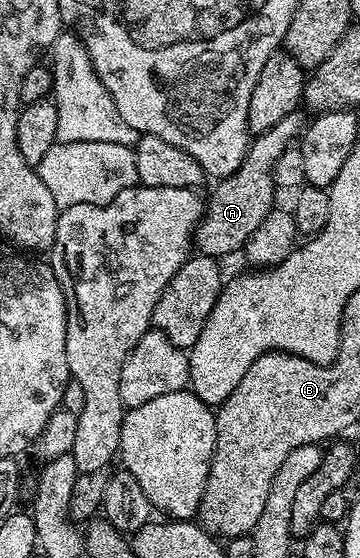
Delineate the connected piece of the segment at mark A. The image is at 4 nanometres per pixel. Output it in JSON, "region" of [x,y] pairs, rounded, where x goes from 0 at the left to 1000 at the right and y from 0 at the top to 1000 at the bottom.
{"region":[[[822,197],[792,204],[769,226],[717,238],[689,256],[686,274],[675,285],[675,296],[647,312],[617,317],[608,330],[578,349],[569,358],[564,387],[542,409],[536,437],[561,457],[622,462],[642,459],[650,452],[672,453],[686,441],[686,430],[736,398],[736,391],[767,371],[764,321],[758,303],[769,297],[769,283],[792,267],[811,263],[814,254],[833,249],[847,228],[839,199]]]}

